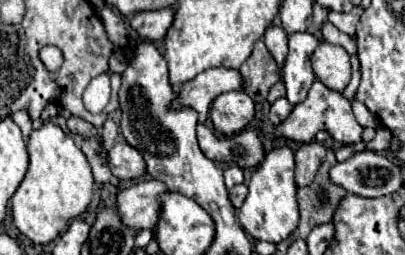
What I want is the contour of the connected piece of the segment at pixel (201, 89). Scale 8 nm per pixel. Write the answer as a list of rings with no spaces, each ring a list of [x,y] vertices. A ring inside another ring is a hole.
[[[208,69],[196,75],[192,81],[184,83],[178,89],[178,97],[170,105],[170,109],[178,111],[190,107],[198,113],[198,123],[204,123],[208,118],[210,103],[226,91],[242,89],[242,79],[236,69]]]

